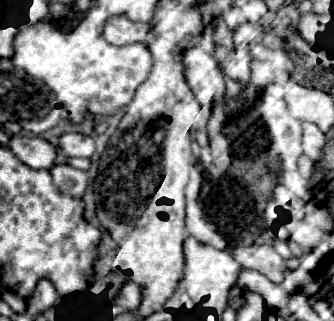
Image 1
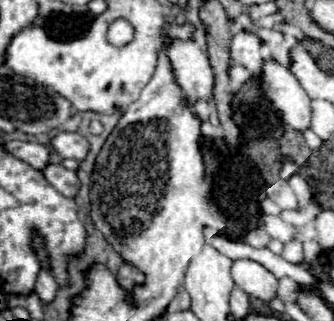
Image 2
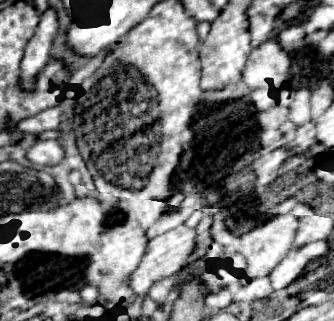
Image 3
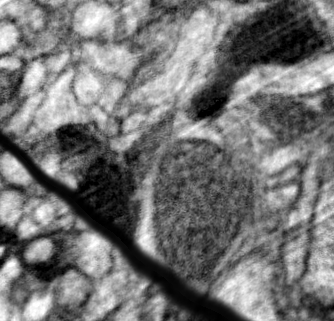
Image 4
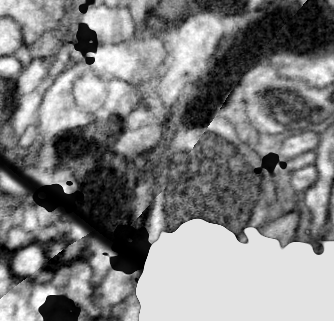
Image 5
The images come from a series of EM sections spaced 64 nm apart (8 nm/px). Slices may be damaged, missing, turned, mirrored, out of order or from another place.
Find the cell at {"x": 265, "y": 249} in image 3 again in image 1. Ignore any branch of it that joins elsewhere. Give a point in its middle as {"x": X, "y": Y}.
{"x": 285, "y": 131}

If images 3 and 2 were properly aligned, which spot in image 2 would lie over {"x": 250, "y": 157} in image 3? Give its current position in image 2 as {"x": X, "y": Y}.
{"x": 264, "y": 171}

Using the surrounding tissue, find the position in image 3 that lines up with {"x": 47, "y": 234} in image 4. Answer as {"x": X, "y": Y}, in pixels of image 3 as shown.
{"x": 302, "y": 91}

